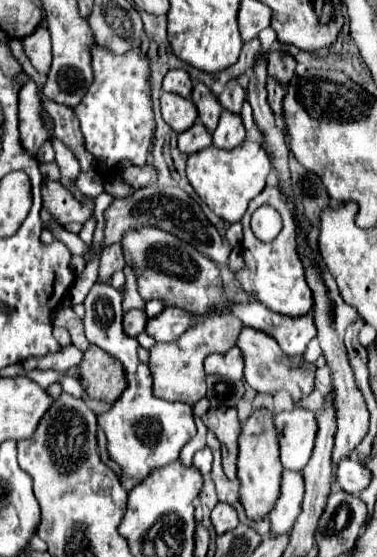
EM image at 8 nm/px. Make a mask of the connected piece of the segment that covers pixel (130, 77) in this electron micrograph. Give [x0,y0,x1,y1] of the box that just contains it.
[73,44,155,174]

